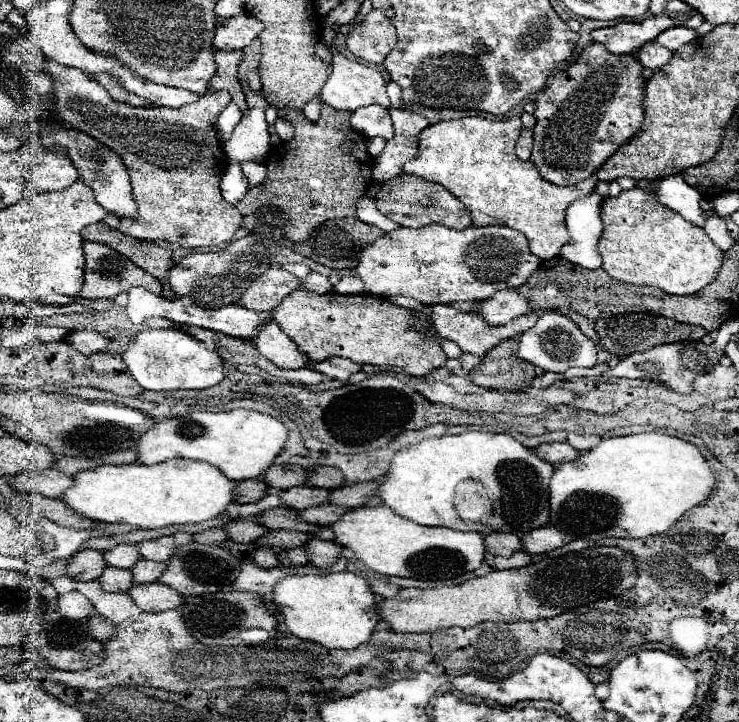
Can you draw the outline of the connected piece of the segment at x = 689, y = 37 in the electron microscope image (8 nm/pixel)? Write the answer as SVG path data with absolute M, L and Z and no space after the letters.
M676 26L676 28L668 28L668 30L664 30L660 36L656 36L656 42L662 44L662 46L666 46L668 50L678 50L680 46L692 42L696 36L698 36L698 34L696 34L694 30Z

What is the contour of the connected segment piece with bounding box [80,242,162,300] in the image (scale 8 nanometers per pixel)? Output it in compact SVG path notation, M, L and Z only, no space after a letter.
M84 242L84 256L86 256L86 274L84 274L84 286L80 290L80 296L94 300L94 298L114 298L122 292L128 292L134 286L142 286L150 290L152 294L162 294L162 286L156 278L146 274L140 266L132 264L128 258L118 254L106 244L98 242Z

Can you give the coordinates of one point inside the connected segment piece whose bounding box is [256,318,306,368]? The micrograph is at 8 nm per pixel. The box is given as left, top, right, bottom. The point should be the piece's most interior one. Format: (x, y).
(272, 343)

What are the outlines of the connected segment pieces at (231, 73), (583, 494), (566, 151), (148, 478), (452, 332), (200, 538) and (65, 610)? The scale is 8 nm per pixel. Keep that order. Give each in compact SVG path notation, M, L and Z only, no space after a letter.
M232 50L232 52L216 52L216 64L218 70L214 74L214 78L210 80L210 88L212 90L224 90L232 96L232 102L242 110L242 114L248 112L246 106L246 96L242 92L240 80L238 80L238 66L242 60L242 50Z
M642 432L620 438L606 438L596 448L588 450L574 462L556 468L550 482L550 524L570 536L598 542L602 538L646 538L652 534L668 532L684 512L704 504L716 490L716 478L700 454L700 450L676 436L664 432Z
M592 42L582 50L572 66L554 74L552 82L534 100L534 118L540 122L540 130L534 128L534 146L538 146L538 150L532 150L530 160L540 170L540 176L544 180L556 186L572 186L580 180L590 178L626 140L630 140L640 130L644 120L642 102L646 90L642 72L644 66L632 54L616 56L604 50L604 46Z
M168 460L164 464L124 464L124 466L98 466L92 470L84 470L76 474L76 482L72 488L66 490L64 502L76 510L78 514L84 514L86 518L92 518L96 522L114 522L114 524L130 524L136 528L166 528L166 526L180 526L180 524L198 524L212 520L226 512L228 504L234 502L234 488L236 482L226 478L222 470L208 462L196 462L196 460Z
M390 296L389 299L396 305L409 308L409 309L422 309L432 314L432 320L434 320L434 326L438 330L440 336L448 338L448 340L454 340L462 352L472 352L472 354L484 354L488 352L490 348L494 348L498 342L506 340L506 338L514 338L522 332L526 332L528 328L532 328L536 324L536 320L540 318L538 312L528 312L520 318L514 318L512 322L504 324L504 326L484 326L484 322L480 322L480 318L476 318L476 314L468 314L464 310L458 310L458 308L452 308L452 306L444 306L444 304L436 304L436 306L426 306L420 304L416 300L405 296Z
M212 528L200 534L194 534L194 540L200 544L208 544L208 546L222 546L224 542L228 542L228 534L222 528Z
M68 592L58 596L58 612L70 620L84 620L94 614L92 602L80 592Z

